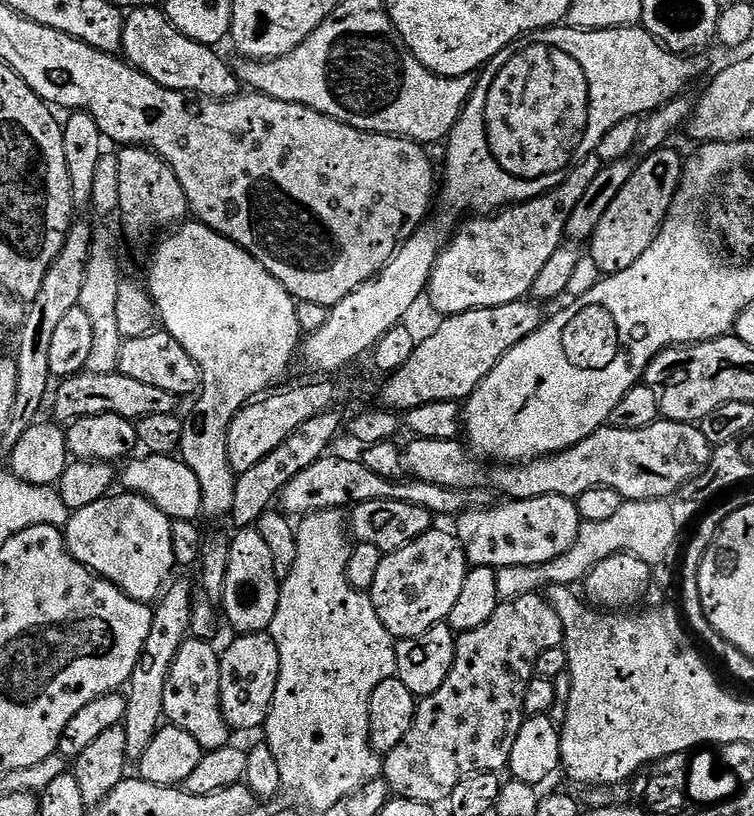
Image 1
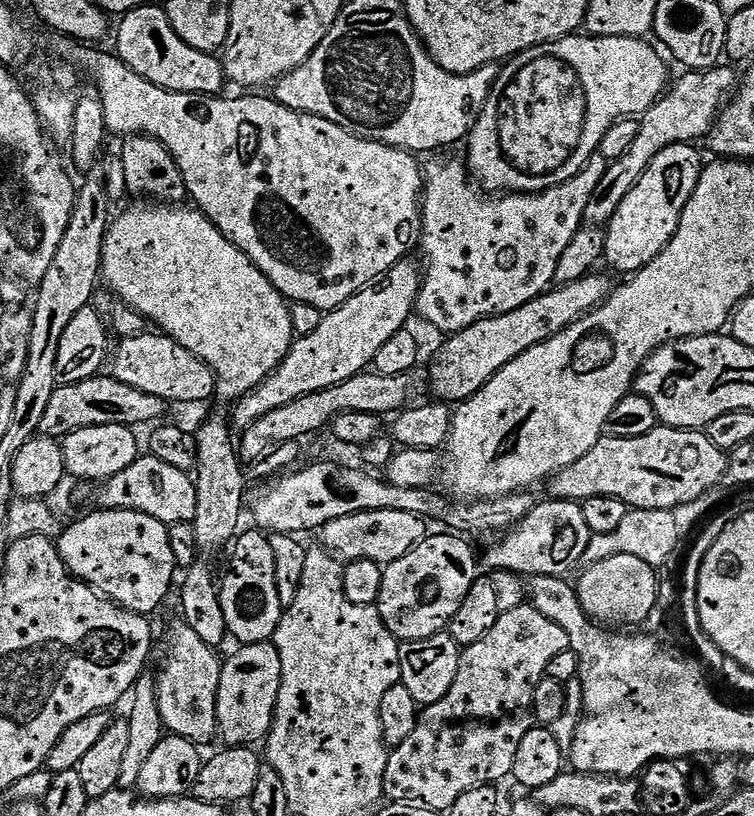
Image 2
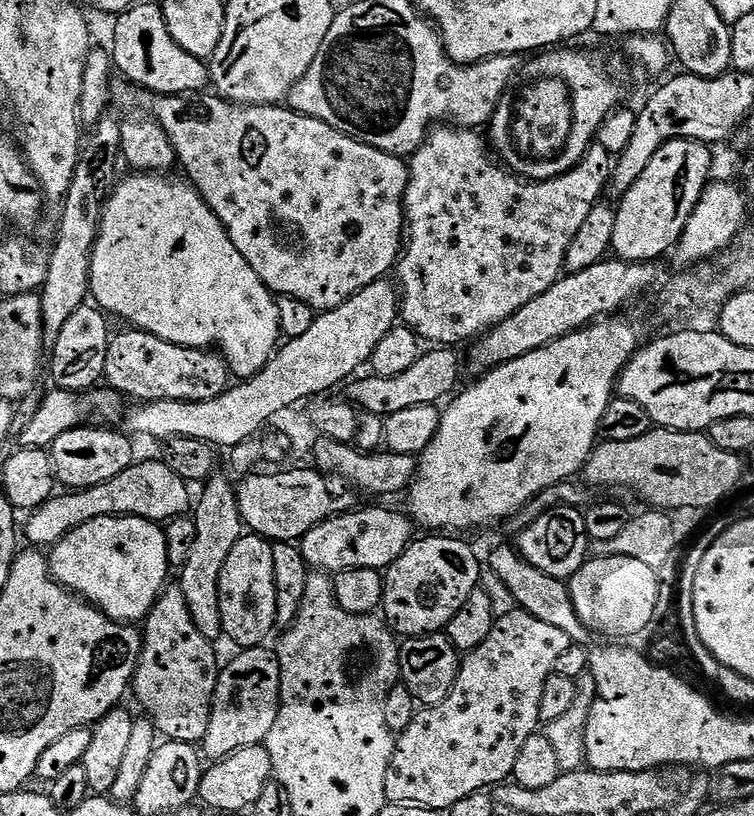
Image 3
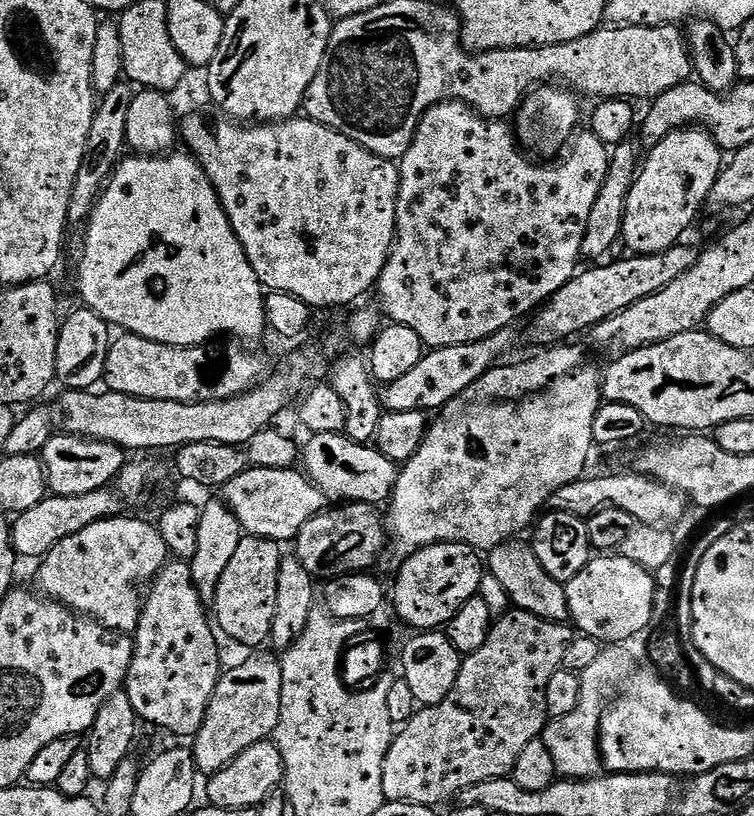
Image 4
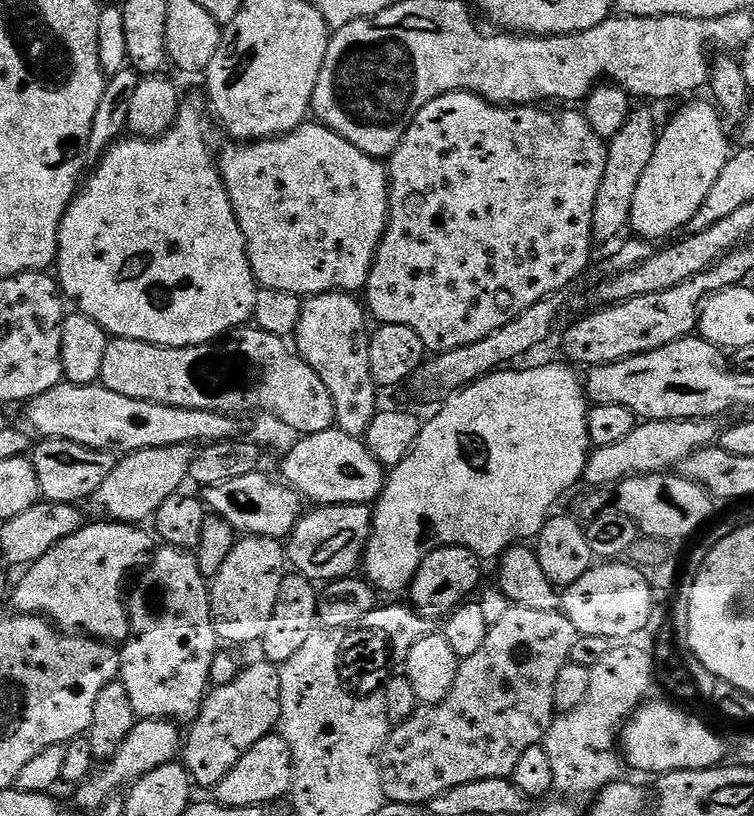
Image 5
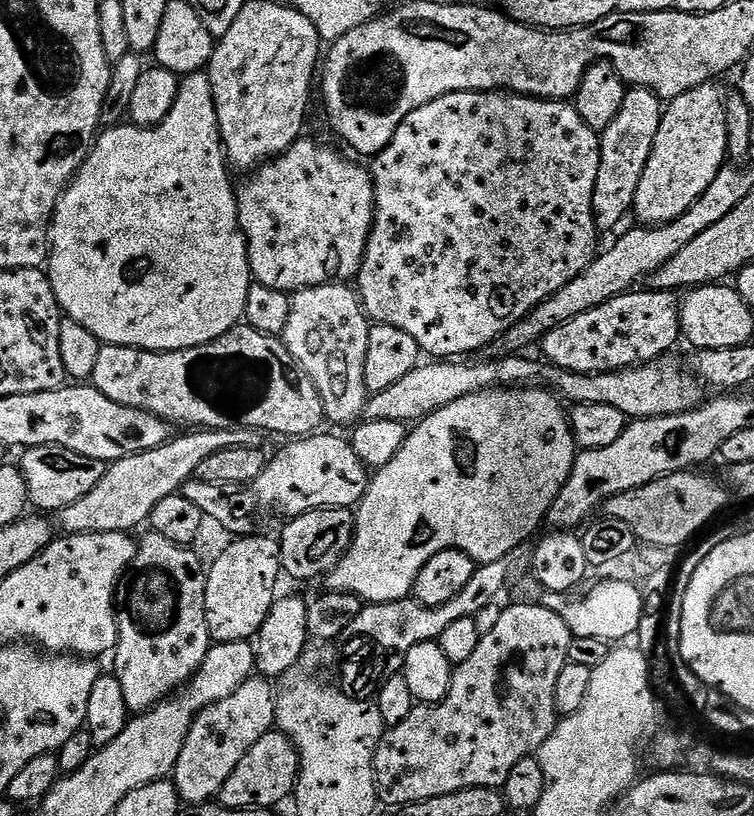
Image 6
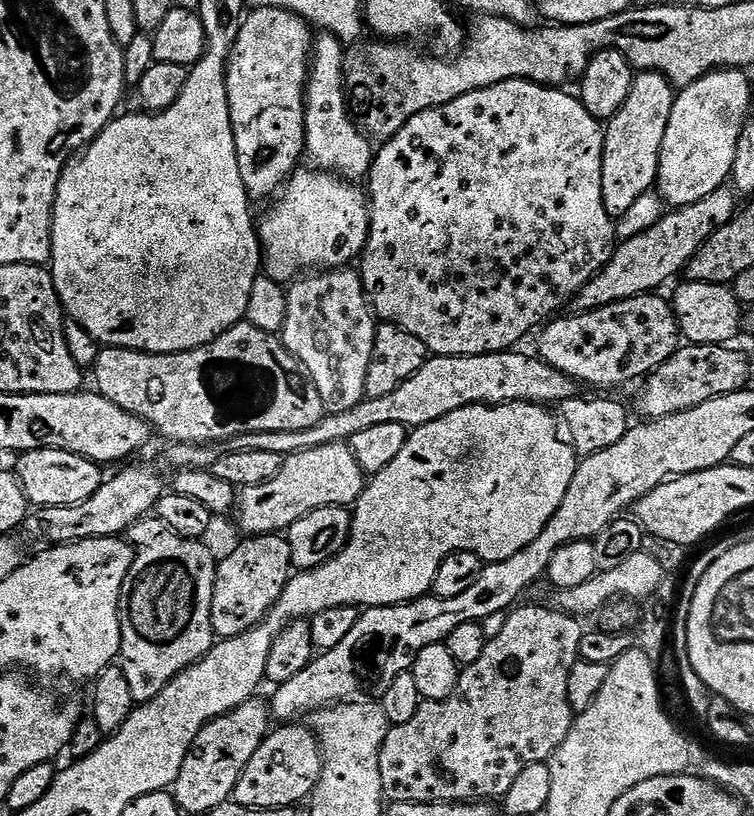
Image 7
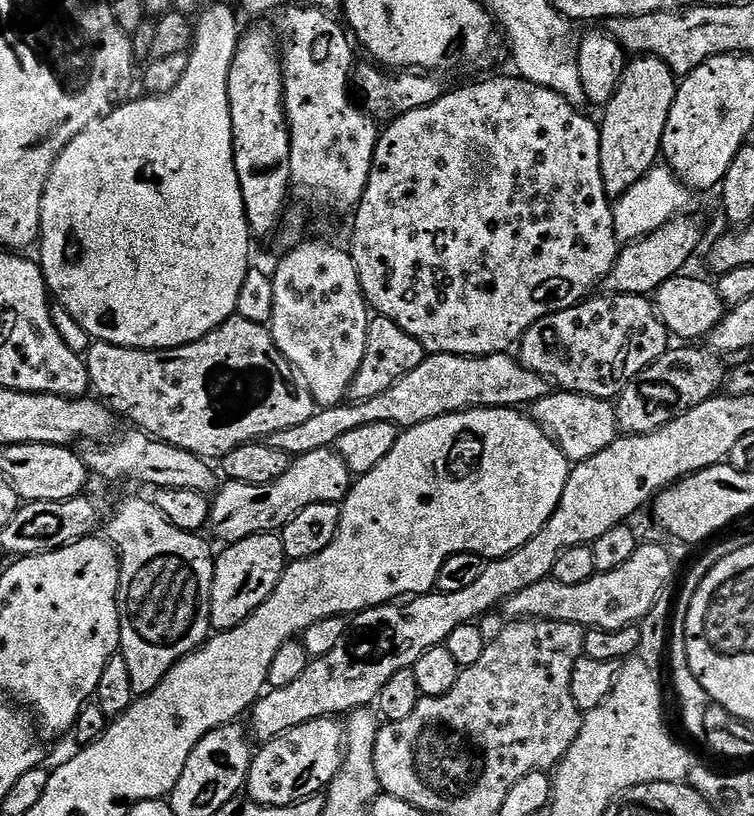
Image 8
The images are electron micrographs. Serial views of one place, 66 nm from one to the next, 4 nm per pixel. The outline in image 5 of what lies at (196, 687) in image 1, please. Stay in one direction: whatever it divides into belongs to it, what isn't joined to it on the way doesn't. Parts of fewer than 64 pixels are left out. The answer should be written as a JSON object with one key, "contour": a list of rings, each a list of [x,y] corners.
{"contour":[[[161,547],[151,557],[150,563],[139,573],[140,581],[136,584],[136,589],[131,589],[130,599],[127,601],[128,609],[128,638],[123,641],[122,647],[119,649],[120,654],[120,674],[119,683],[126,686],[126,694],[130,694],[130,706],[134,706],[137,717],[140,720],[171,720],[173,722],[191,722],[200,714],[200,707],[204,705],[204,697],[210,691],[210,681],[212,678],[212,663],[218,654],[218,641],[216,631],[212,625],[212,598],[210,595],[209,581],[202,574],[202,570],[198,566],[195,555],[191,552],[182,552],[178,548]]]}

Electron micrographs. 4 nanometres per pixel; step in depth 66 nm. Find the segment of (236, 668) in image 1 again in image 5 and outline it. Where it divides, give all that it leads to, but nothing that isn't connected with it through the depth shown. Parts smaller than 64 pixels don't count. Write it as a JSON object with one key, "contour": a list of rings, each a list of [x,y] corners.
{"contour":[[[260,658],[257,659],[257,664],[252,664],[248,669],[239,671],[229,684],[221,684],[213,687],[208,695],[204,697],[204,705],[200,707],[200,714],[195,720],[191,721],[190,728],[192,733],[187,733],[186,743],[182,748],[182,763],[188,769],[188,775],[192,778],[193,785],[199,786],[200,784],[208,790],[215,789],[218,782],[222,782],[222,778],[226,778],[226,774],[230,774],[230,770],[234,770],[234,766],[238,762],[238,758],[242,758],[242,754],[246,754],[246,750],[250,746],[254,746],[254,742],[258,742],[262,737],[269,735],[279,725],[280,722],[280,670],[277,665],[268,663],[267,660]]]}

